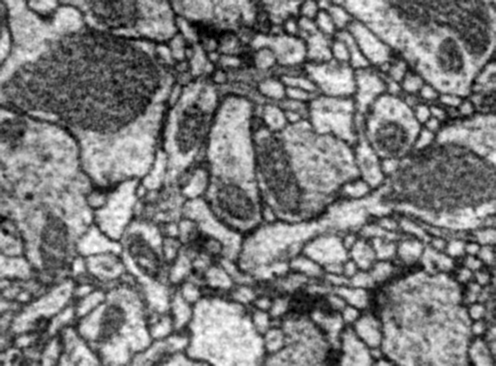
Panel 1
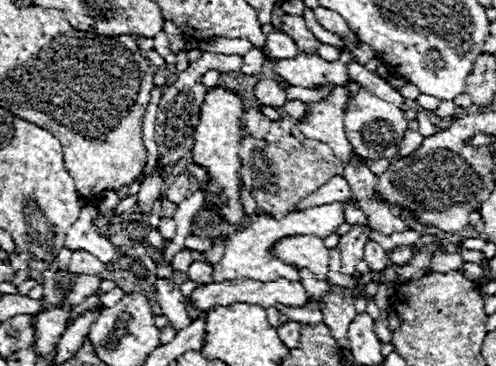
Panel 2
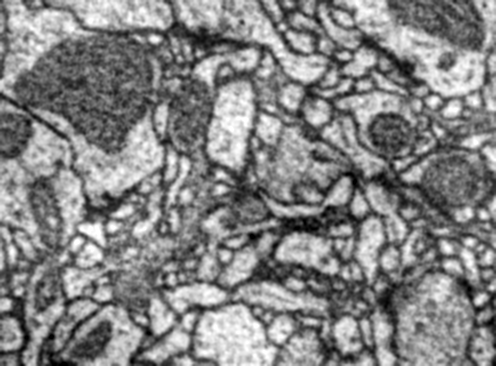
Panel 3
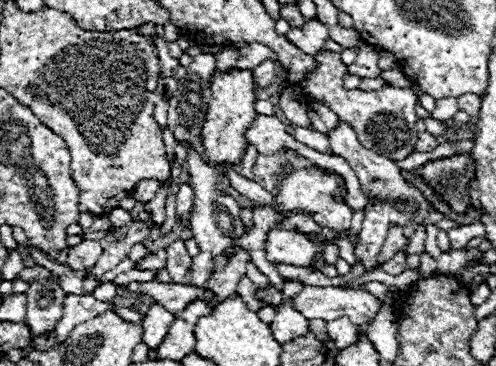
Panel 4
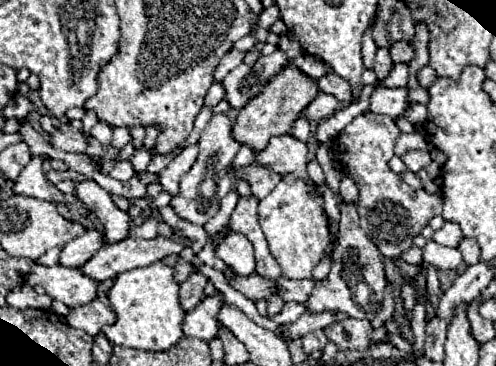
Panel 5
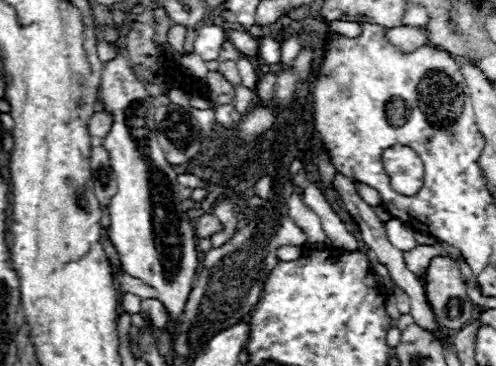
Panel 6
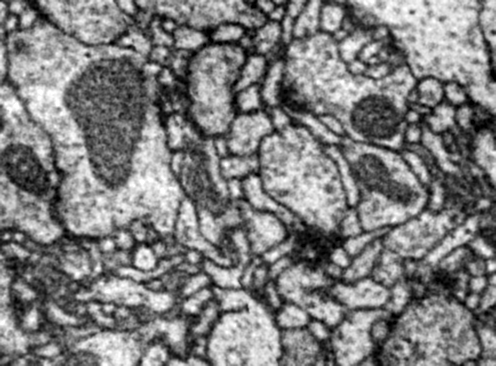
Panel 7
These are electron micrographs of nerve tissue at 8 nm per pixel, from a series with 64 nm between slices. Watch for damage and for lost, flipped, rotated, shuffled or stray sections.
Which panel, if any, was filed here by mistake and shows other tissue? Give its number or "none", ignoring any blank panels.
6

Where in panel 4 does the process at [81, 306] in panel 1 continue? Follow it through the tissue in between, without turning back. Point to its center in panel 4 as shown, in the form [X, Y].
[105, 292]

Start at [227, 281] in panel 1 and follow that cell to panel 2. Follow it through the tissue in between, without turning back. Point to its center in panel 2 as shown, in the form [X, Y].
[202, 274]

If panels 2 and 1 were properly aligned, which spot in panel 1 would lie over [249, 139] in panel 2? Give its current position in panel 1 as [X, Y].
[262, 138]

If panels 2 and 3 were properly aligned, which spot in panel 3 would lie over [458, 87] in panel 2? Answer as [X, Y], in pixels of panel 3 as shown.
[471, 86]

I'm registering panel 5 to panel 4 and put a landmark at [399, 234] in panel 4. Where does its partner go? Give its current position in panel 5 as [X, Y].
[339, 314]

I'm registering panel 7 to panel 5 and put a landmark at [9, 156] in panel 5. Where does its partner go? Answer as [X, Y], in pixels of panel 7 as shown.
[46, 314]

